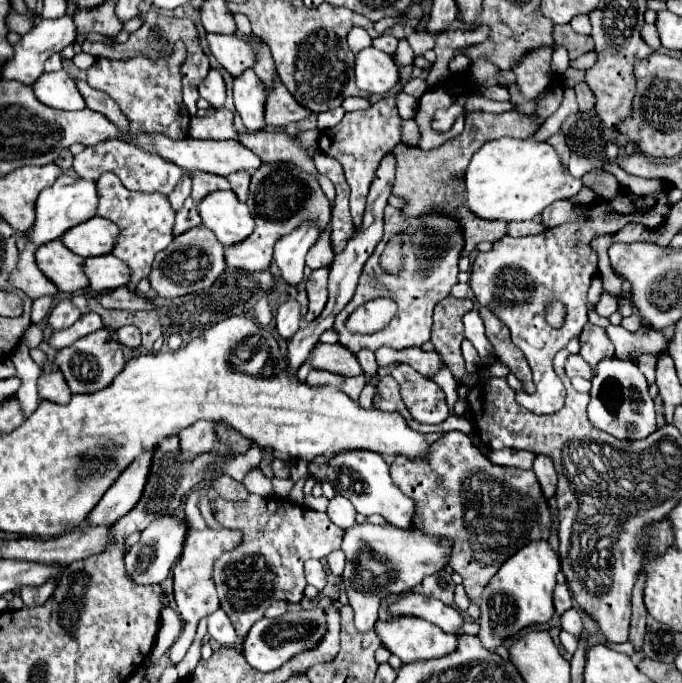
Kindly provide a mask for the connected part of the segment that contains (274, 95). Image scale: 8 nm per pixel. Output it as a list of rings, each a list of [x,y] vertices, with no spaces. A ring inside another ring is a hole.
[[[281,80],[275,82],[275,88],[267,96],[265,116],[269,120],[271,128],[285,128],[291,122],[299,122],[311,116],[311,110],[305,110],[301,104],[297,104],[289,90],[281,84]]]

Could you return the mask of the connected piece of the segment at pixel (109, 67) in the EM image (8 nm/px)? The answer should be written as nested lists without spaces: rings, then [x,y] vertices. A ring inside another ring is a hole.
[[[177,42],[169,56],[157,60],[145,56],[129,60],[97,58],[87,70],[87,82],[109,94],[121,106],[129,118],[129,130],[161,130],[161,134],[169,134],[171,138],[185,138],[191,120],[181,98],[181,62],[185,62],[185,54],[185,44]]]

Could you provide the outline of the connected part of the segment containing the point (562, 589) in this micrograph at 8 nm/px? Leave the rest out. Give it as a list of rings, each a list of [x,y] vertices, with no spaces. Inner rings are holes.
[[[557,584],[555,588],[555,594],[553,594],[553,602],[555,602],[555,612],[561,616],[563,612],[567,612],[571,606],[573,606],[573,600],[571,600],[571,592],[565,584]]]

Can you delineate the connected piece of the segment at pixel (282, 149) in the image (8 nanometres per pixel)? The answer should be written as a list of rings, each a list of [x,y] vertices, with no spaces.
[[[263,130],[263,134],[239,134],[241,144],[247,144],[249,150],[253,150],[263,162],[293,162],[295,166],[303,168],[305,172],[317,176],[325,196],[333,200],[333,184],[319,174],[314,161],[307,156],[307,148],[317,148],[319,130],[301,132],[297,136],[289,136],[287,132],[275,132],[275,130]]]

